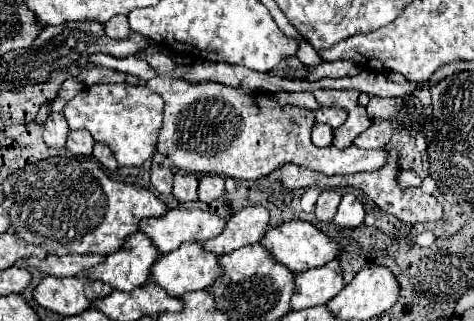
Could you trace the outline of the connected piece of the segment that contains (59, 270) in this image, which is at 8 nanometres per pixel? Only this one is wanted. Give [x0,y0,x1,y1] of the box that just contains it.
[35,255,105,277]

